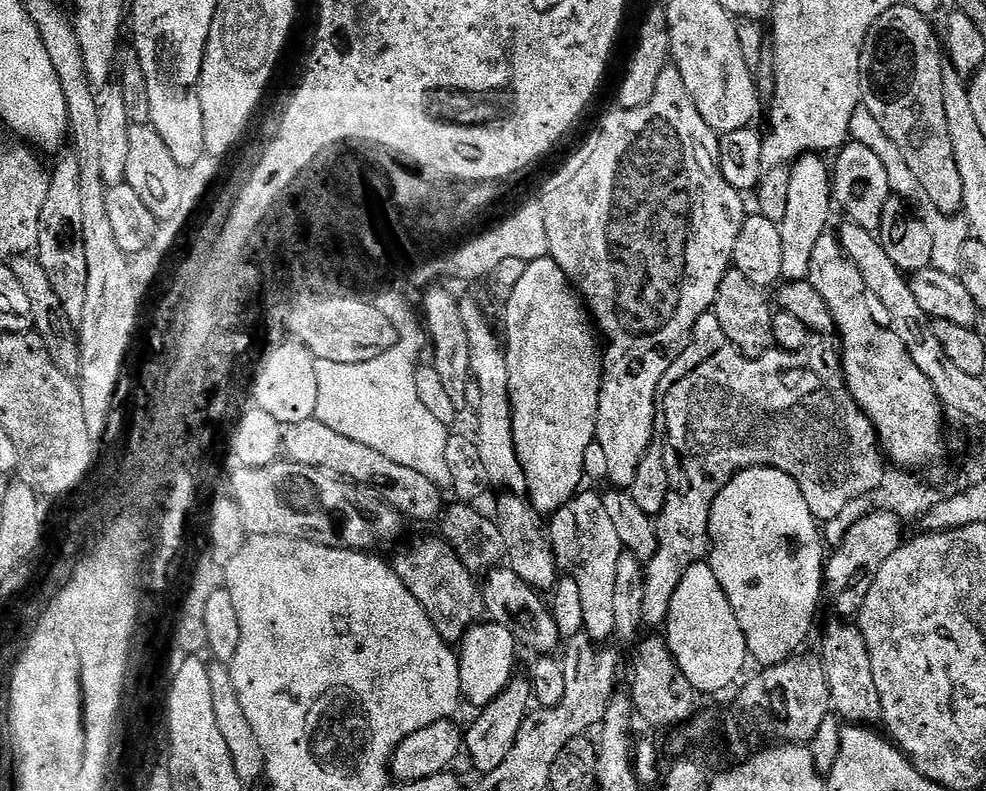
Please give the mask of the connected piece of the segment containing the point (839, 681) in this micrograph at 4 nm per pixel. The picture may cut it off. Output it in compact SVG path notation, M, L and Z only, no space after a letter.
M835 618L824 628L824 652L822 659L832 691L833 709L845 721L876 726L883 721L882 698L878 698L878 686L874 682L874 666L870 666L870 650L866 638L855 623Z

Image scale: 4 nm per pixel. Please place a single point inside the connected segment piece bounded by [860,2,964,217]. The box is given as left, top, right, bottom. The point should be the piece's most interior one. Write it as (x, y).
(902, 60)

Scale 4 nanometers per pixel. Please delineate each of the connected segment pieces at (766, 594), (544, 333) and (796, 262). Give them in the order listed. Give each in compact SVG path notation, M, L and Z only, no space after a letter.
M747 468L739 472L718 494L710 514L710 563L722 590L746 634L748 655L760 666L791 660L801 651L804 639L812 632L816 607L825 591L825 541L822 528L810 510L808 499L798 482L777 468Z
M551 256L529 260L526 274L522 274L518 286L510 289L507 296L502 343L506 354L506 370L510 370L514 446L526 474L528 499L540 513L551 514L571 505L581 491L580 483L586 480L583 459L586 450L596 439L602 344L598 339L597 325L580 293L572 287L562 266L558 266L558 262L554 262Z
M823 155L801 156L791 165L790 199L786 205L786 218L782 218L782 274L784 280L806 280L810 274L810 257L814 255L814 245L824 232L829 231L828 219L834 212L832 195L832 174L830 164Z

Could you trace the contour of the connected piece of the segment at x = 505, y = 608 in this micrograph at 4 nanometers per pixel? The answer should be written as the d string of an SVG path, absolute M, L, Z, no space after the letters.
M511 566L493 568L483 581L484 608L486 616L493 624L508 627L518 637L519 643L533 648L536 654L556 654L561 651L562 637L558 630L558 622L554 620L551 607L546 603L539 591L530 587L525 580L514 574Z

